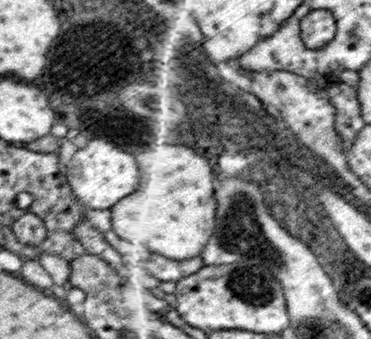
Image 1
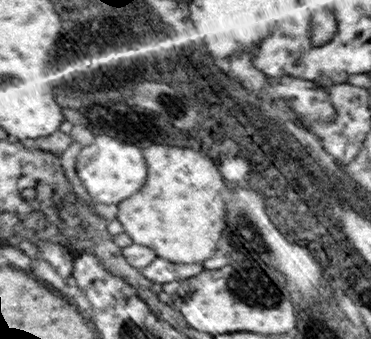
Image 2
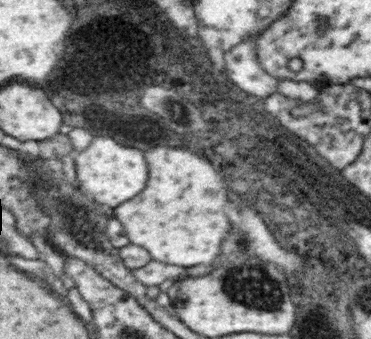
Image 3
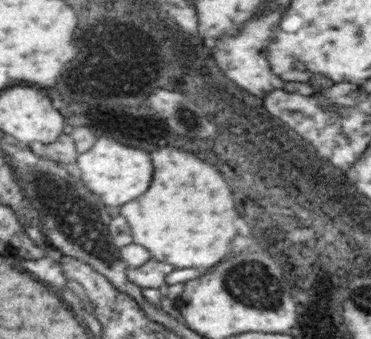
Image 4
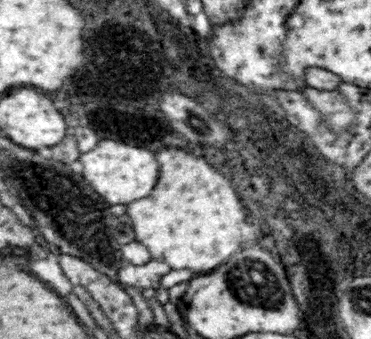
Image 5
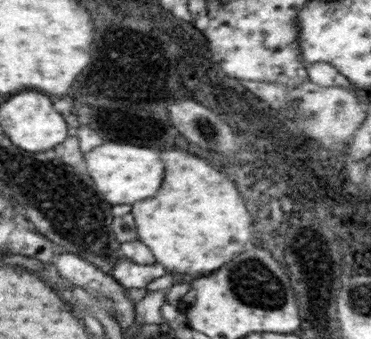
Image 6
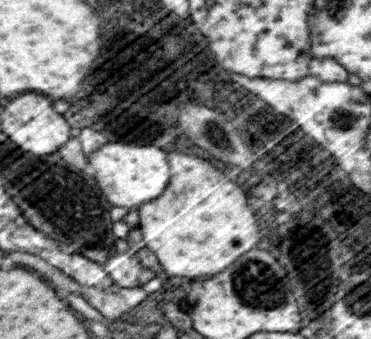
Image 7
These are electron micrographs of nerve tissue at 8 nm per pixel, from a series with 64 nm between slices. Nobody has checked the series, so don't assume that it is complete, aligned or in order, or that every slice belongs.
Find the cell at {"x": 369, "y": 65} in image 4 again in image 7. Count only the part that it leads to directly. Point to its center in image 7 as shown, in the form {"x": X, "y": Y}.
{"x": 363, "y": 26}

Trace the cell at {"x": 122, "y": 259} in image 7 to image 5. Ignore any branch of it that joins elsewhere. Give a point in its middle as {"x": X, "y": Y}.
{"x": 143, "y": 277}

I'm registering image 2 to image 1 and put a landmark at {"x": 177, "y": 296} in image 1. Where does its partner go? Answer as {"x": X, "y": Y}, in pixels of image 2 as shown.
{"x": 181, "y": 299}

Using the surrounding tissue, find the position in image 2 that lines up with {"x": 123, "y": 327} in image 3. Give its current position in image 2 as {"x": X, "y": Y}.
{"x": 127, "y": 326}

